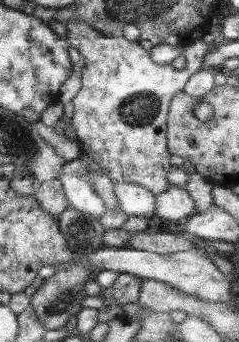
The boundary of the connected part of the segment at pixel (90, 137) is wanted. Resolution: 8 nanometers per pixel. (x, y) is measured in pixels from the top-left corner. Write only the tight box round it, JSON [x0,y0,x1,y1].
[67,21,214,196]

